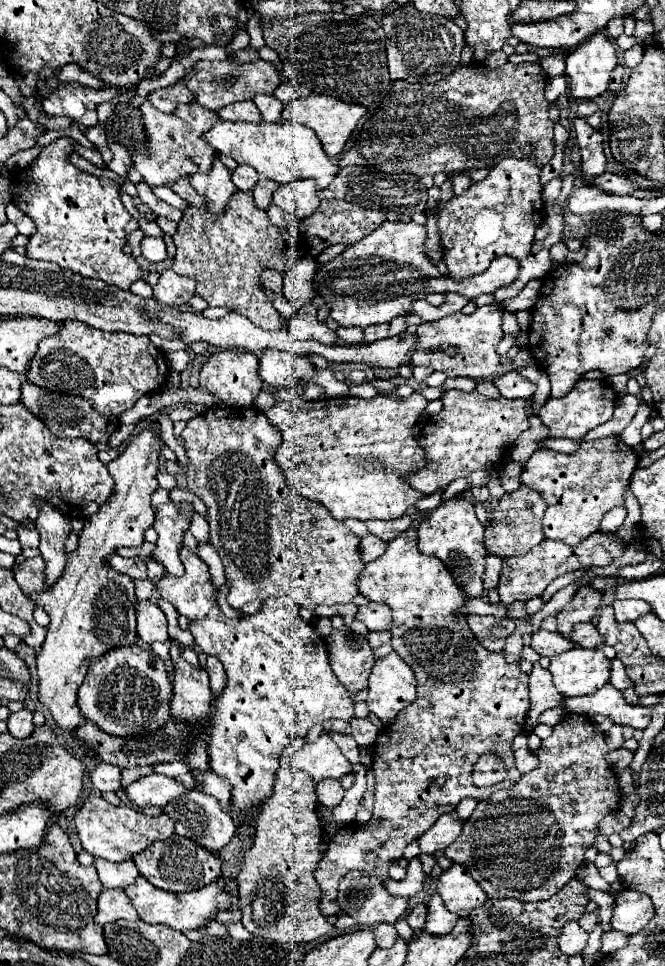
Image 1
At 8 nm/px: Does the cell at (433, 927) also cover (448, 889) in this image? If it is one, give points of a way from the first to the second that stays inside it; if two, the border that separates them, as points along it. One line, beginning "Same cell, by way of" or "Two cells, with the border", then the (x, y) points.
Two cells, with the border (437, 892), (441, 896), (441, 899), (444, 901), (446, 908), (450, 912), (453, 912), (454, 914), (456, 914), (456, 916), (459, 917)

